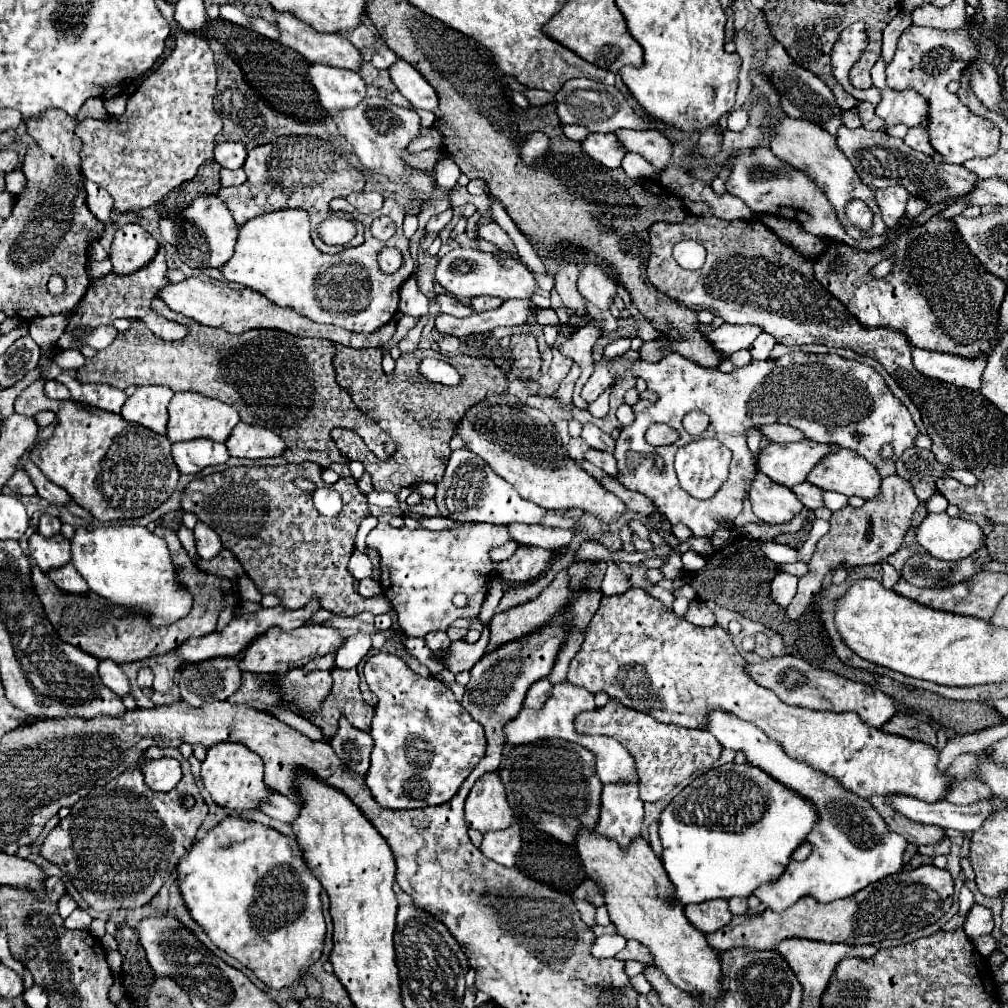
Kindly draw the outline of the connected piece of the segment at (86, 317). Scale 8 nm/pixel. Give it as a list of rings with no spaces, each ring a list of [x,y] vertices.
[[[160,245],[158,249],[158,255],[148,263],[144,265],[142,269],[130,273],[130,275],[116,275],[116,273],[108,273],[104,277],[98,277],[94,279],[94,283],[90,283],[84,299],[78,303],[78,307],[68,315],[68,325],[64,329],[64,333],[60,335],[60,339],[56,341],[56,347],[58,349],[80,349],[84,343],[78,339],[76,335],[76,327],[100,327],[100,325],[112,325],[116,319],[120,317],[136,317],[136,319],[142,319],[148,329],[162,337],[162,339],[168,339],[168,341],[178,341],[178,339],[184,339],[188,333],[190,333],[190,327],[188,325],[182,325],[182,323],[176,323],[176,321],[170,321],[162,315],[158,315],[150,303],[154,297],[158,297],[158,293],[170,283],[168,279],[168,265],[166,265],[166,247]]]

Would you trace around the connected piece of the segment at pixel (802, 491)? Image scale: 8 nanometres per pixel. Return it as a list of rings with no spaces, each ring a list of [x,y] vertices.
[[[802,483],[798,487],[792,487],[792,491],[798,495],[798,499],[804,503],[804,507],[808,509],[818,509],[824,505],[824,489],[820,489],[818,485],[812,485],[812,483]]]

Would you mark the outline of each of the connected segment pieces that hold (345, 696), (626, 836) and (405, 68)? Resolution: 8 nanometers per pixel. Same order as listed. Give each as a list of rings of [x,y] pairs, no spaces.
[[[334,669],[332,671],[334,685],[326,701],[322,701],[322,711],[318,715],[310,715],[308,719],[318,725],[324,733],[324,739],[330,741],[336,733],[336,723],[344,713],[354,713],[354,725],[358,729],[368,731],[374,717],[374,707],[370,707],[358,689],[358,673],[356,669]]]
[[[608,783],[602,791],[602,811],[596,833],[618,841],[622,849],[630,847],[640,837],[644,823],[642,801],[636,785]]]
[[[400,59],[388,71],[390,71],[392,83],[410,101],[412,107],[436,111],[438,95],[436,95],[434,87],[430,87],[430,83],[410,63]]]

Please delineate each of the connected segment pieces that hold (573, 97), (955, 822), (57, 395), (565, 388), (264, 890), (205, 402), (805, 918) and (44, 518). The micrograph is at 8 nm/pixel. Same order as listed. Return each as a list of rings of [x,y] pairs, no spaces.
[[[570,79],[562,85],[562,89],[554,95],[558,117],[562,123],[574,123],[584,125],[590,131],[600,133],[612,133],[616,129],[648,129],[648,123],[642,121],[640,115],[634,113],[634,109],[628,105],[624,95],[616,87],[608,87],[604,83],[592,81],[592,79]]]
[[[902,793],[896,795],[886,795],[888,805],[892,811],[914,819],[916,823],[924,825],[938,825],[942,829],[954,829],[960,833],[970,833],[976,831],[992,811],[1002,809],[1002,803],[998,799],[992,799],[990,803],[982,801],[980,805],[954,805],[948,803],[946,799],[942,803],[926,803],[914,797],[906,797]]]
[[[46,381],[44,393],[46,393],[46,397],[56,399],[56,401],[66,401],[66,399],[70,399],[68,387],[66,387],[64,383],[60,383],[60,381]]]
[[[574,363],[572,365],[572,369],[570,369],[570,373],[566,375],[566,379],[560,383],[560,387],[558,387],[558,391],[556,391],[556,397],[564,403],[564,405],[568,405],[568,409],[572,409],[572,393],[574,393],[574,385],[576,385],[576,381],[578,381],[578,377],[580,377],[580,367]]]
[[[226,815],[216,827],[212,827],[178,863],[178,879],[180,879],[180,893],[190,909],[190,915],[204,927],[204,931],[208,933],[208,937],[212,939],[212,943],[220,949],[224,949],[228,955],[236,957],[244,967],[252,969],[254,975],[266,983],[268,987],[272,989],[284,989],[288,985],[292,985],[294,981],[300,979],[302,971],[310,969],[322,955],[322,949],[324,949],[324,941],[326,941],[326,923],[324,923],[324,915],[322,915],[322,901],[320,901],[320,893],[322,893],[322,885],[320,881],[308,871],[304,859],[302,859],[302,853],[300,853],[300,847],[296,843],[296,839],[292,837],[286,837],[282,833],[278,833],[276,829],[272,827],[266,827],[262,823],[256,823],[256,821],[246,821],[242,817],[234,817],[234,815]]]
[[[176,393],[168,405],[168,415],[170,415],[170,419],[168,419],[166,437],[170,439],[170,443],[190,441],[190,439],[198,439],[198,437],[206,437],[206,439],[224,443],[228,439],[230,431],[240,421],[240,415],[230,405],[226,405],[218,399],[202,397],[200,393]]]
[[[924,865],[908,873],[900,871],[898,875],[880,879],[878,883],[872,883],[870,887],[854,893],[852,897],[836,899],[832,903],[818,903],[806,897],[782,913],[766,909],[758,915],[732,917],[728,925],[714,933],[708,933],[706,939],[714,949],[720,951],[734,947],[772,951],[778,947],[780,941],[792,937],[846,945],[866,945],[884,939],[902,939],[904,935],[916,933],[944,917],[952,905],[952,889],[954,879],[948,869]]]
[[[44,513],[44,515],[40,515],[38,531],[40,531],[44,537],[52,537],[52,535],[60,533],[60,525],[62,525],[62,523],[60,523],[60,519],[58,519],[58,517]]]

